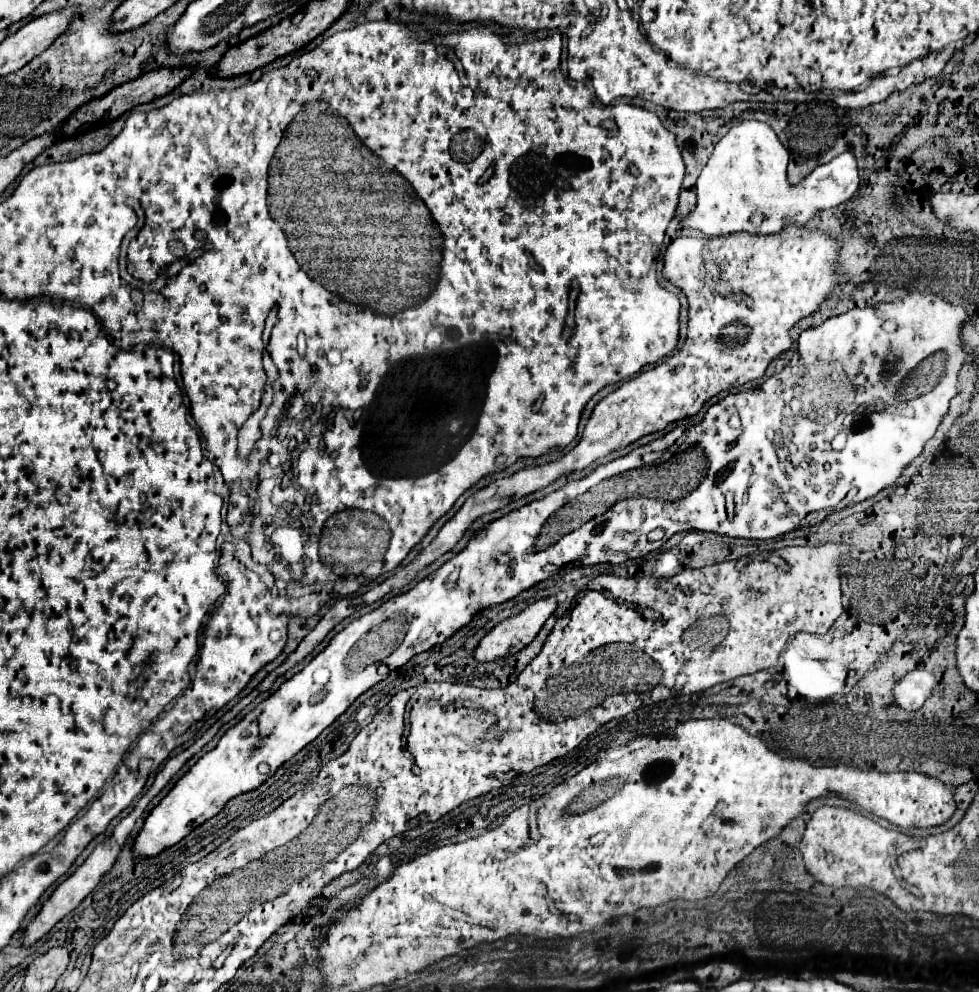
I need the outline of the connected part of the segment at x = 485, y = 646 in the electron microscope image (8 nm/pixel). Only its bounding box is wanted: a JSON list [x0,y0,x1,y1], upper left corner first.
[474,597,556,663]

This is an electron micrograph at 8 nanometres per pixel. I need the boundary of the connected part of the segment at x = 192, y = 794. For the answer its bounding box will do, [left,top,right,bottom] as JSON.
[132,633,380,859]

